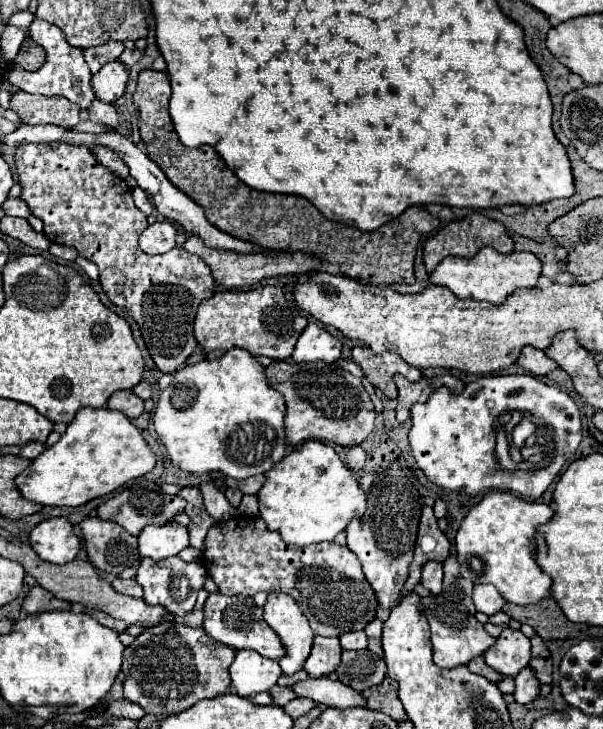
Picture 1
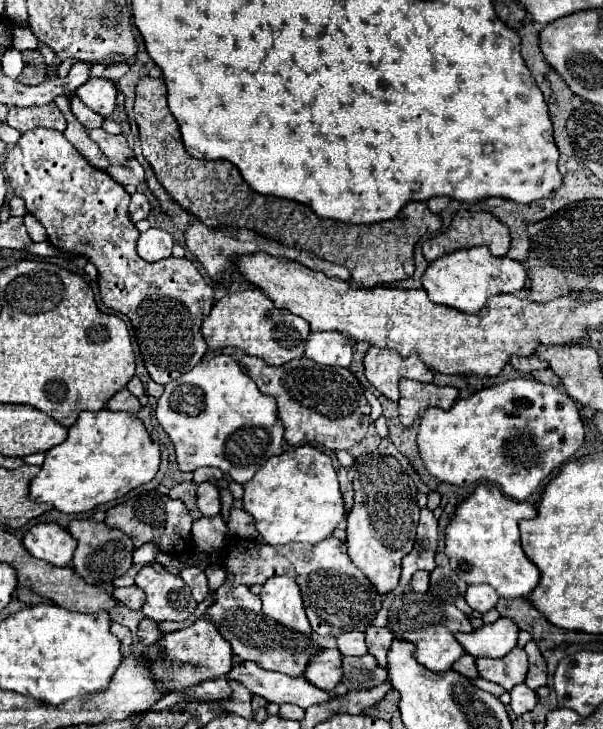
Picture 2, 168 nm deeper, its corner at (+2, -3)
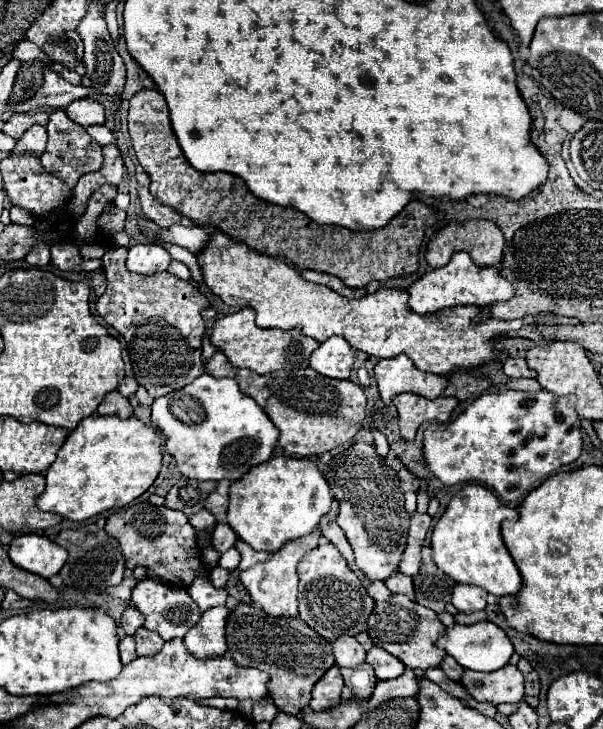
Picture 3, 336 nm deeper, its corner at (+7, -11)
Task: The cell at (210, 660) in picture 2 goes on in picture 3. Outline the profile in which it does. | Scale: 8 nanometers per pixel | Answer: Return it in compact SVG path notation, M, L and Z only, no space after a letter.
M215 606L203 612L201 620L183 638L191 654L199 658L213 658L213 656L223 656L227 652L225 624L229 614L231 608L227 606Z

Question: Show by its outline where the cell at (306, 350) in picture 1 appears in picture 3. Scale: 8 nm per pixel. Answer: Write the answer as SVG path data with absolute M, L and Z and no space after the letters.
M331 336L311 354L311 368L327 378L347 380L353 370L353 348L341 336Z

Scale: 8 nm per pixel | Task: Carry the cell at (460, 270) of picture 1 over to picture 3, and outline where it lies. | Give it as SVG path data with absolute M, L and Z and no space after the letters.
M455 252L451 262L423 274L419 280L415 280L409 288L409 308L417 314L429 314L437 312L439 308L453 308L459 304L471 304L471 306L491 306L499 300L511 300L515 294L515 288L511 282L503 280L495 268L479 268L473 264L471 256L467 252Z

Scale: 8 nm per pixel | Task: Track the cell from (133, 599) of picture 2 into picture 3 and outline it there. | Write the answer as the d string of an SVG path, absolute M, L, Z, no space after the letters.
M135 606L127 608L123 612L123 616L121 616L121 628L125 630L125 634L127 636L135 636L137 628L141 628L141 626L143 626L143 614Z

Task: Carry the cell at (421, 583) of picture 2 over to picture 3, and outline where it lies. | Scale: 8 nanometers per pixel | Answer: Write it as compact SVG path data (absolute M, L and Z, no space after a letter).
M395 572L393 576L389 576L385 580L387 588L393 592L393 594L405 594L409 600L415 600L415 592L413 592L413 580L409 576L403 576L399 572Z

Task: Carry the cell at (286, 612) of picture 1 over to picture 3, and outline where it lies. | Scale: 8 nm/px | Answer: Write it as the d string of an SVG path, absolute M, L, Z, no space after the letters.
M317 528L315 532L311 532L299 540L291 540L291 542L283 544L283 548L277 550L275 554L271 554L271 558L267 562L255 564L249 570L241 572L241 576L239 576L241 584L251 594L253 602L259 604L269 616L297 616L297 582L299 582L297 564L309 550L317 548L319 536L321 536L321 530Z

